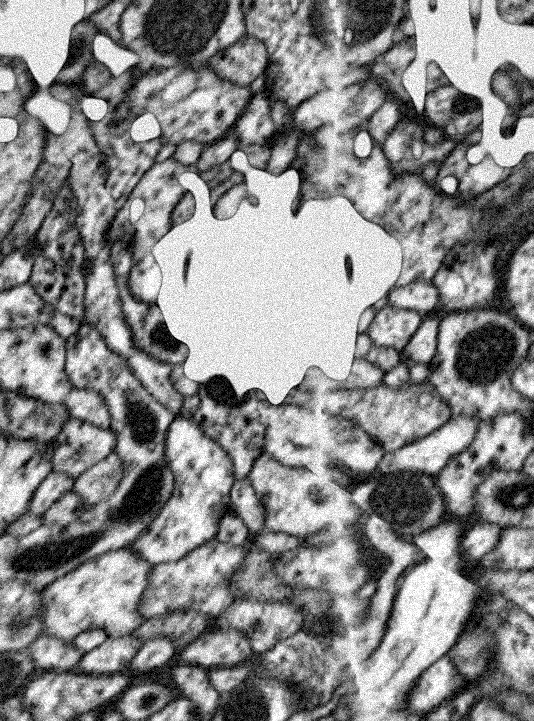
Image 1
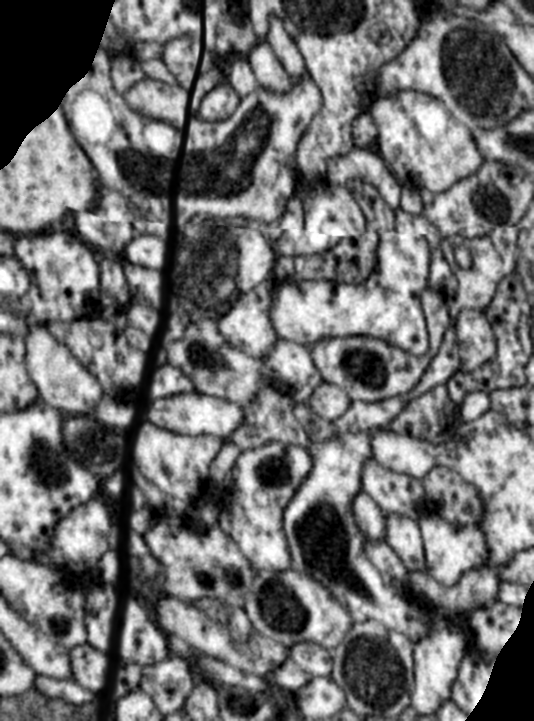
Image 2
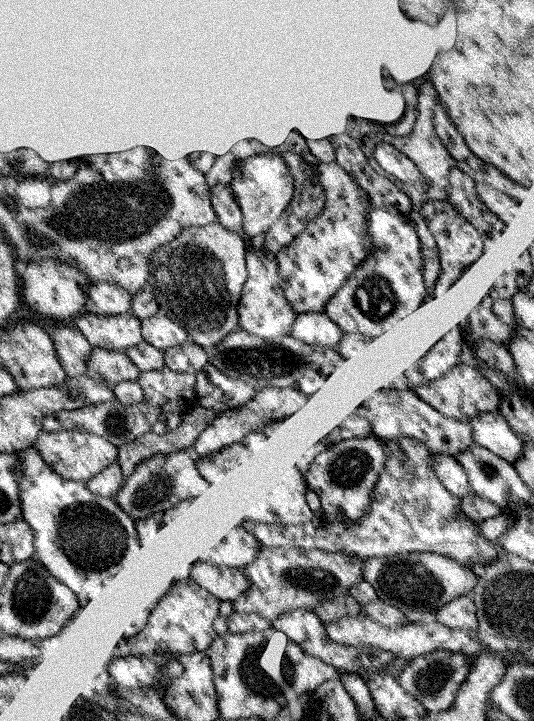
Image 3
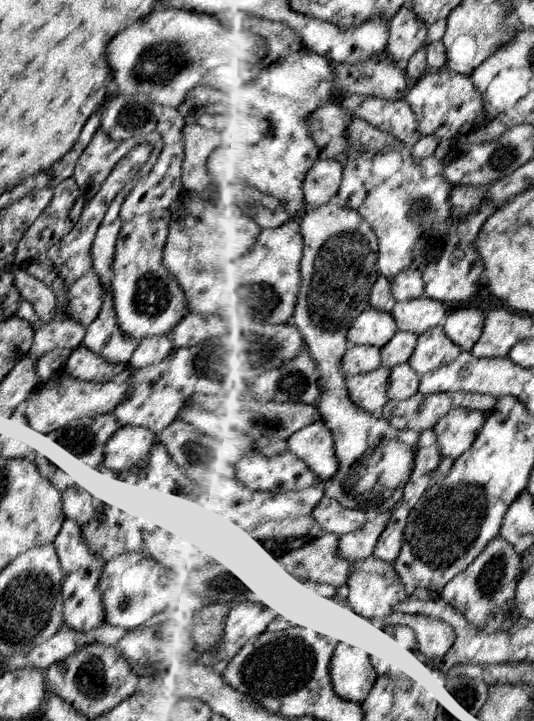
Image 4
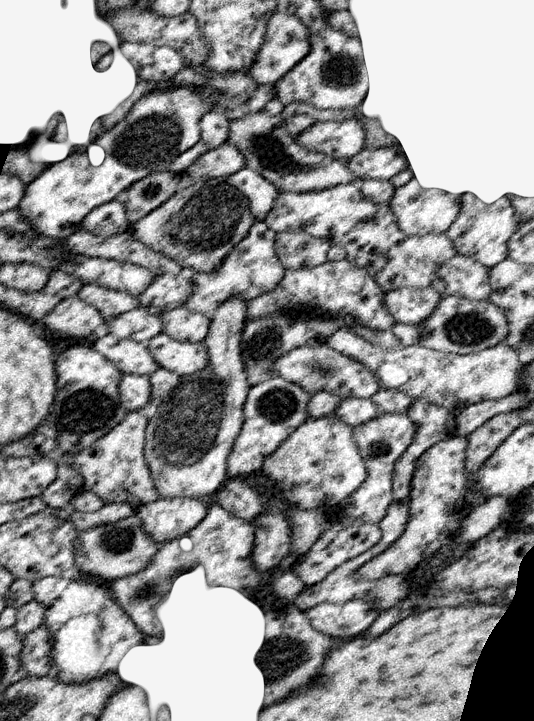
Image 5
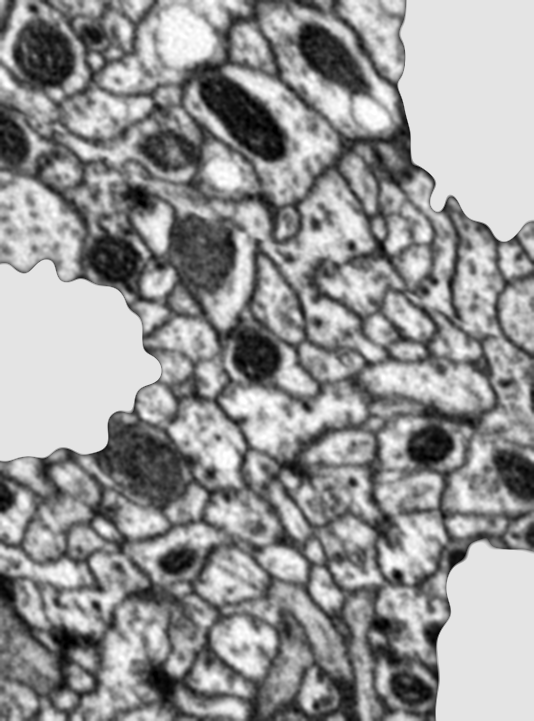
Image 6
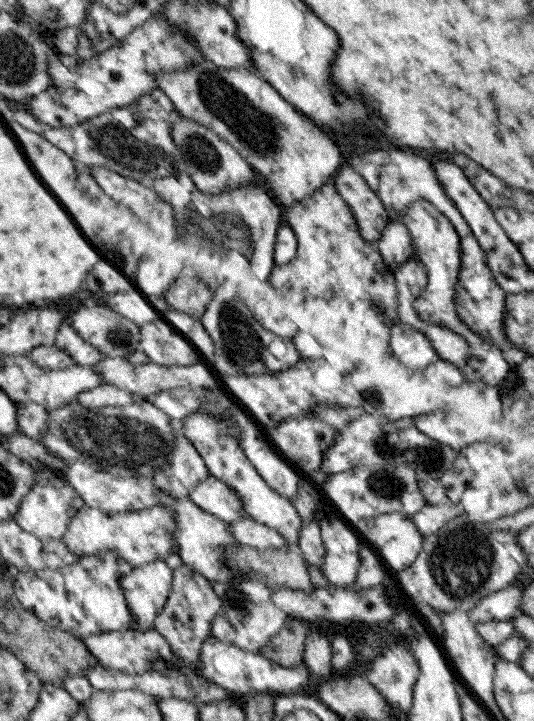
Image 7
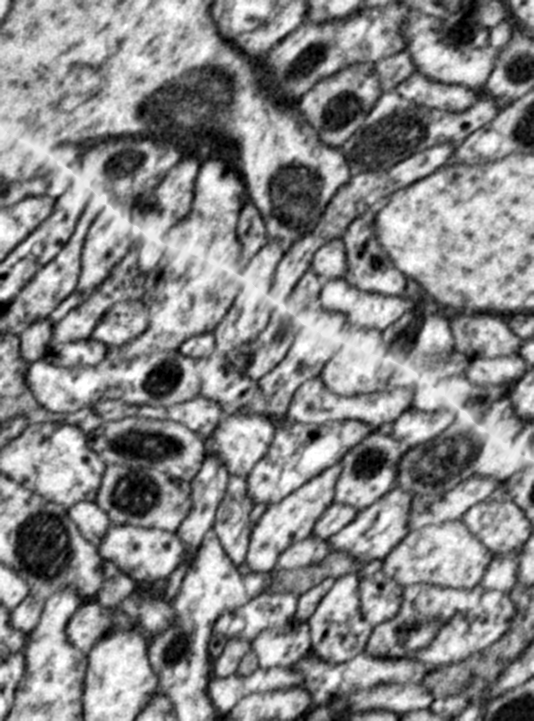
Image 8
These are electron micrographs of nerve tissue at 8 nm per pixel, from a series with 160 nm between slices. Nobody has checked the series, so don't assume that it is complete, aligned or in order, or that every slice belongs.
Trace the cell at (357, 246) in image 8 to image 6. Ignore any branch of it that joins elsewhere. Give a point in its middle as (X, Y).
(113, 257)

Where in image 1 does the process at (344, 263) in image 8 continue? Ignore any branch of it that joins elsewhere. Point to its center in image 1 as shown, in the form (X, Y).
(423, 298)

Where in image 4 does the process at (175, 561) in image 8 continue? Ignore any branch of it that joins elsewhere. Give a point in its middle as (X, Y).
(85, 609)

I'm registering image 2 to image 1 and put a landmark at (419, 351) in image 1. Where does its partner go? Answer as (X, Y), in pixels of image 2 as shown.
(120, 303)

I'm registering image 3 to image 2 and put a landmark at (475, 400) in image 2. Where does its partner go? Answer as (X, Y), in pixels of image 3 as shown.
(496, 314)

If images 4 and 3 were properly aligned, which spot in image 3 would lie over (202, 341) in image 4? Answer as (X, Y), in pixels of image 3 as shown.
(325, 339)

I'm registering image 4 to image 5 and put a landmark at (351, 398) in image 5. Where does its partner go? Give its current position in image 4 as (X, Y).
(182, 338)

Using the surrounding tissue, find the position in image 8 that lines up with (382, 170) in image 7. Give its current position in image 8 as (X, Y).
(152, 146)

